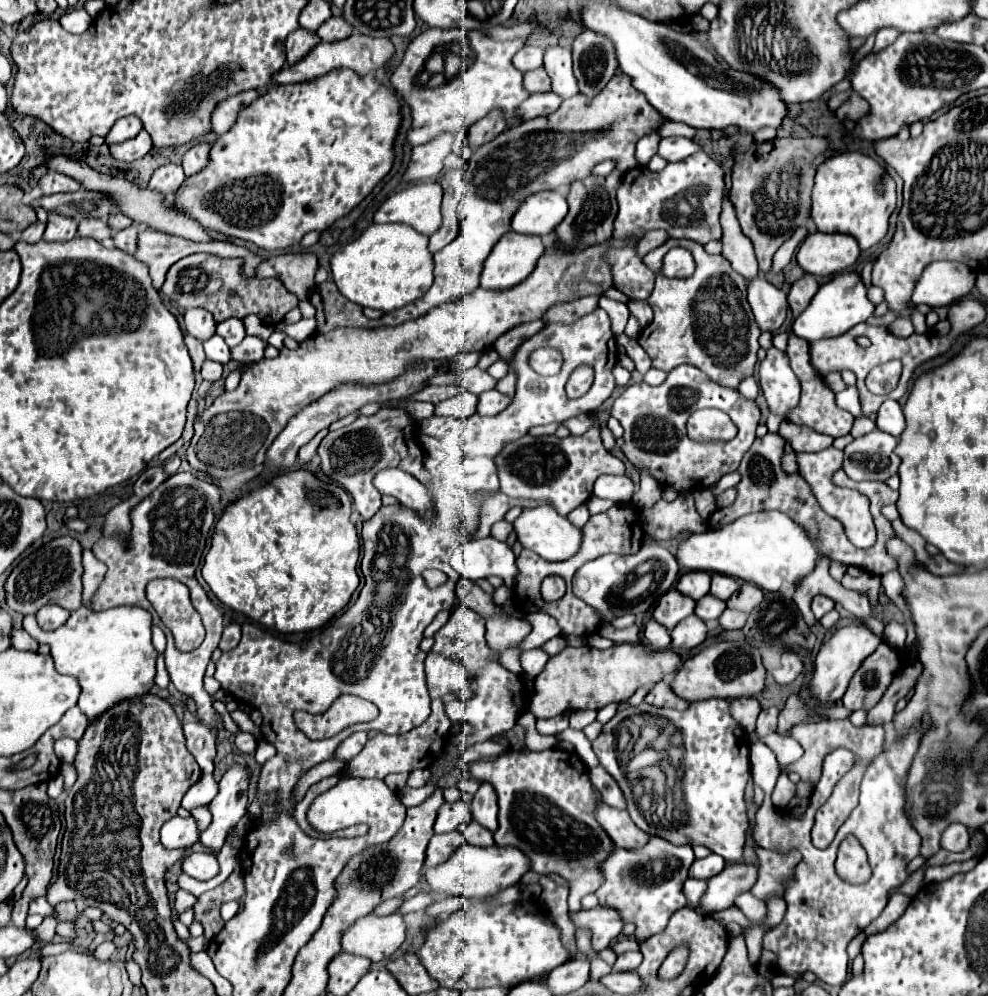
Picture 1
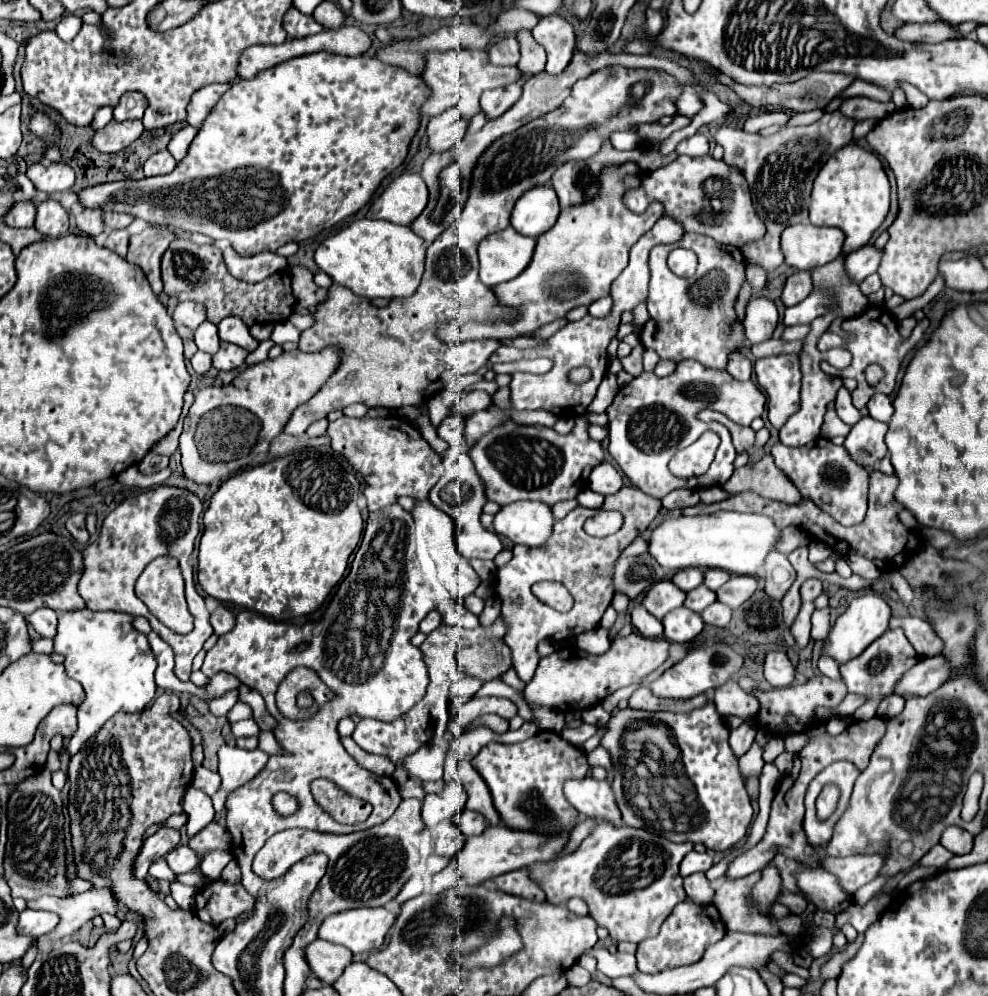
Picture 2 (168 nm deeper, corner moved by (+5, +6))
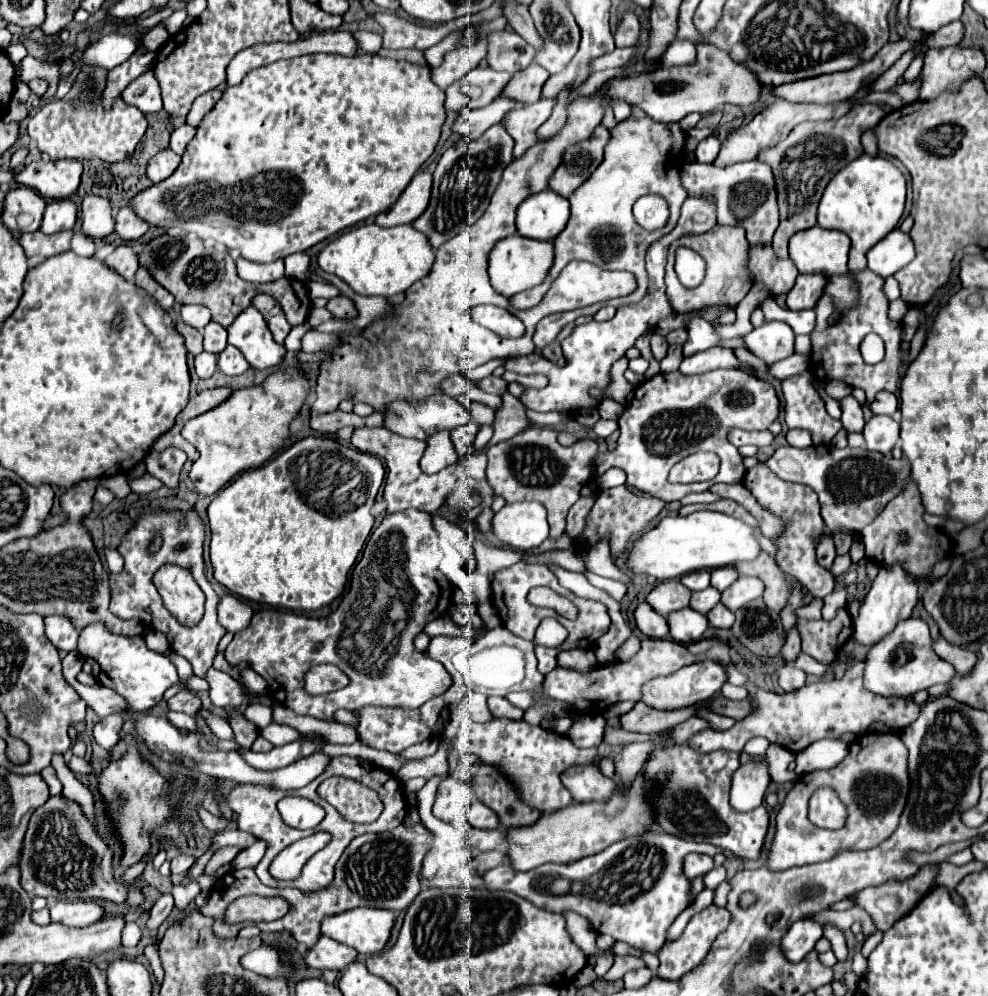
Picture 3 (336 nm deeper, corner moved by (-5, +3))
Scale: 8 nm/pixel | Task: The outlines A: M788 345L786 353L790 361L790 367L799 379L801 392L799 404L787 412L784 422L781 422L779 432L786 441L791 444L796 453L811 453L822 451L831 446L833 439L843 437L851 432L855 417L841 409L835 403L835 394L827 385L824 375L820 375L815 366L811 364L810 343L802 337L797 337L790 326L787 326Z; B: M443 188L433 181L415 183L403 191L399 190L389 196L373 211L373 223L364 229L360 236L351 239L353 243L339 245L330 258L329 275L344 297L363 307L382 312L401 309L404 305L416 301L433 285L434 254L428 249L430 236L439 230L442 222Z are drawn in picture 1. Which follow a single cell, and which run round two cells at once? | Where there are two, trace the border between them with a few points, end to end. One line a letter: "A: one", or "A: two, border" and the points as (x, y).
A: two, border (785, 419), (796, 425), (829, 434), (833, 438)
B: two, border (373, 223), (402, 222), (419, 233), (429, 236)

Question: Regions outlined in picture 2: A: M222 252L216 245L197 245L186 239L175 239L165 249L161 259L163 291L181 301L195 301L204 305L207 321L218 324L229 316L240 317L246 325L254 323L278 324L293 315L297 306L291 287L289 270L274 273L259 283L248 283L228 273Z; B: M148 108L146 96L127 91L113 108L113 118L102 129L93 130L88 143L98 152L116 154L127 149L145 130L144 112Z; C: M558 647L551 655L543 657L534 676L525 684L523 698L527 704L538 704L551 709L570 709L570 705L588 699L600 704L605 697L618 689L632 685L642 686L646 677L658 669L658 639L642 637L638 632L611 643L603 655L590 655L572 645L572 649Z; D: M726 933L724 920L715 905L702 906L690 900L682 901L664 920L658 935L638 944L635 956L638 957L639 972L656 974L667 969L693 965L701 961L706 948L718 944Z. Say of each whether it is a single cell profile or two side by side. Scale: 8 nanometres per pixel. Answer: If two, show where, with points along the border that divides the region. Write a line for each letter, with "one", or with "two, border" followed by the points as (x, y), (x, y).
A: one
B: two, border (112, 118), (121, 121), (126, 119), (142, 120)
C: one
D: one

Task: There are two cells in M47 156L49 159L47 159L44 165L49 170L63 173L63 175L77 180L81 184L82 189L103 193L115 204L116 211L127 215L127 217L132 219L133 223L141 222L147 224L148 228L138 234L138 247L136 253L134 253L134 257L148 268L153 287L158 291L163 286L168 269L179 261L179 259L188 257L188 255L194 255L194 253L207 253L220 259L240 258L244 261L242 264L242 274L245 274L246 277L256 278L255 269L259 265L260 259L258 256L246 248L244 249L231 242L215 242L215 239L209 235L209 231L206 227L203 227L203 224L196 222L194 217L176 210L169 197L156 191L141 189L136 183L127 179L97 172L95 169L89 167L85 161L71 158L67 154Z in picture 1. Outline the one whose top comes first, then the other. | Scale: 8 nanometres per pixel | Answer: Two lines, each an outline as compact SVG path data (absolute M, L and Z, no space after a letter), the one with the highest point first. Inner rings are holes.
M67 154L47 156L49 159L47 159L44 165L46 165L49 170L63 173L63 175L77 180L77 182L81 184L82 189L96 191L108 196L112 203L115 204L116 211L127 215L127 217L132 219L133 223L145 223L150 229L170 233L170 235L178 235L179 237L190 239L190 241L203 243L215 242L215 239L209 235L209 231L206 227L203 227L203 224L196 222L194 217L176 210L176 207L173 206L169 197L156 191L141 189L136 183L128 181L127 179L113 177L103 172L97 172L95 169L89 167L85 161L71 158L67 156Z
M147 228L138 234L137 241L137 251L134 253L134 257L145 264L149 270L149 276L151 276L152 284L158 291L166 278L166 274L169 268L175 264L179 259L183 257L188 257L188 255L194 255L194 253L207 253L219 257L220 259L225 258L240 258L243 262L242 264L242 274L246 277L254 277L255 269L259 265L259 257L256 256L251 251L234 245L231 242L196 242L190 241L178 235L170 235L170 233L164 233L156 231L156 229Z

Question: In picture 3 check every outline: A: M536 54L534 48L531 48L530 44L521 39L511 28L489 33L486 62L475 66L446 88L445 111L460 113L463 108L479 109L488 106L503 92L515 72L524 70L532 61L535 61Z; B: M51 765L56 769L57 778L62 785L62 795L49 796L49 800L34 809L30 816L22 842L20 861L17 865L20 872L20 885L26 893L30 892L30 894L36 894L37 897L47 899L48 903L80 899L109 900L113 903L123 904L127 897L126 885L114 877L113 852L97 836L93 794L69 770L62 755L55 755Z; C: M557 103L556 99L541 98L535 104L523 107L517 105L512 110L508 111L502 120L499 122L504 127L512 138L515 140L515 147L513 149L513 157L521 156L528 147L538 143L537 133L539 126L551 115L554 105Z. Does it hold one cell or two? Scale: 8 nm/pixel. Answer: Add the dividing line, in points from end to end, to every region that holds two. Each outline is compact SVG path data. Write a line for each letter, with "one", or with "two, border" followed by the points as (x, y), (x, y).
A: two, border (486, 62), (490, 67), (507, 71), (511, 75)
B: two, border (62, 795), (74, 800), (84, 815), (95, 824)
C: one

